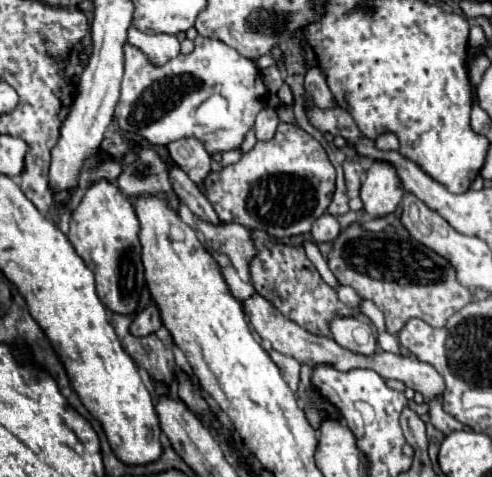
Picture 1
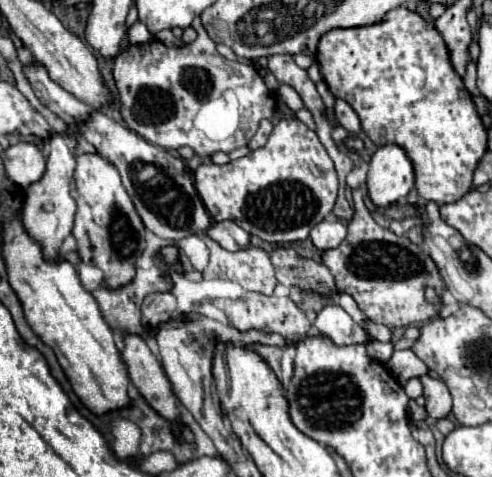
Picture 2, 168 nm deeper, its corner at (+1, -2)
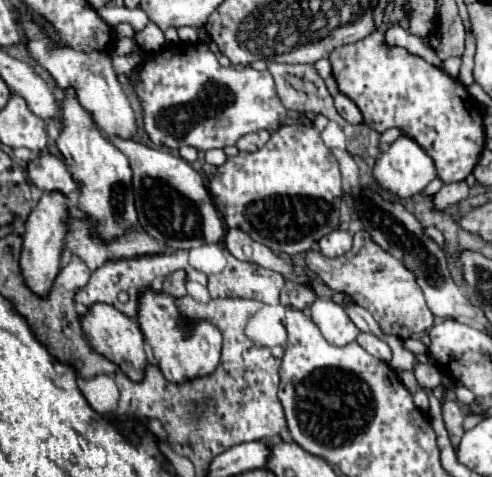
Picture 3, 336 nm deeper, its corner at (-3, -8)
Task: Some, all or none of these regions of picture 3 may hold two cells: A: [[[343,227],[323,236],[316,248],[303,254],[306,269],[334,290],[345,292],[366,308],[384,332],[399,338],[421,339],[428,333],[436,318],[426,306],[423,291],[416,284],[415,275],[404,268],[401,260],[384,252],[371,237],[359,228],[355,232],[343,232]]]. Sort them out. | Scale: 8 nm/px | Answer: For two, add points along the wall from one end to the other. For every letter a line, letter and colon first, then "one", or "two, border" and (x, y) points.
A: two, border (353, 232), (351, 235), (351, 247), (343, 255), (329, 257), (316, 249)

